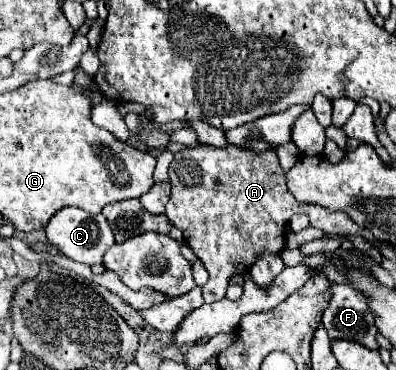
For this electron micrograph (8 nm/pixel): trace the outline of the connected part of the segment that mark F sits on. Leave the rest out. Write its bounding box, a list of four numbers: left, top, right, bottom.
[322,285,380,349]

